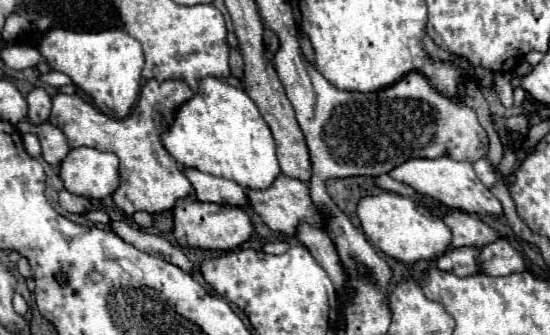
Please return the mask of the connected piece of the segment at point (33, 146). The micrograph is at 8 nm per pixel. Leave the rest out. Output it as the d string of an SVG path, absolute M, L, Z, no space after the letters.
M23 135L23 145L25 145L25 149L27 149L27 153L31 155L31 157L39 157L41 155L41 147L39 147L39 139L35 137L35 135Z

